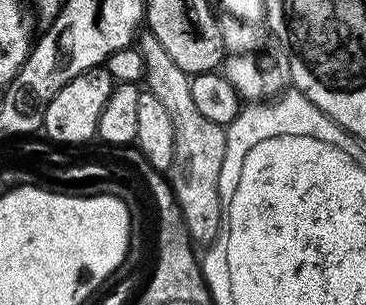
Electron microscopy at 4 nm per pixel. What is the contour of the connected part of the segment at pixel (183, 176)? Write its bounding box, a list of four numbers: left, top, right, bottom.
[140,32,226,244]

